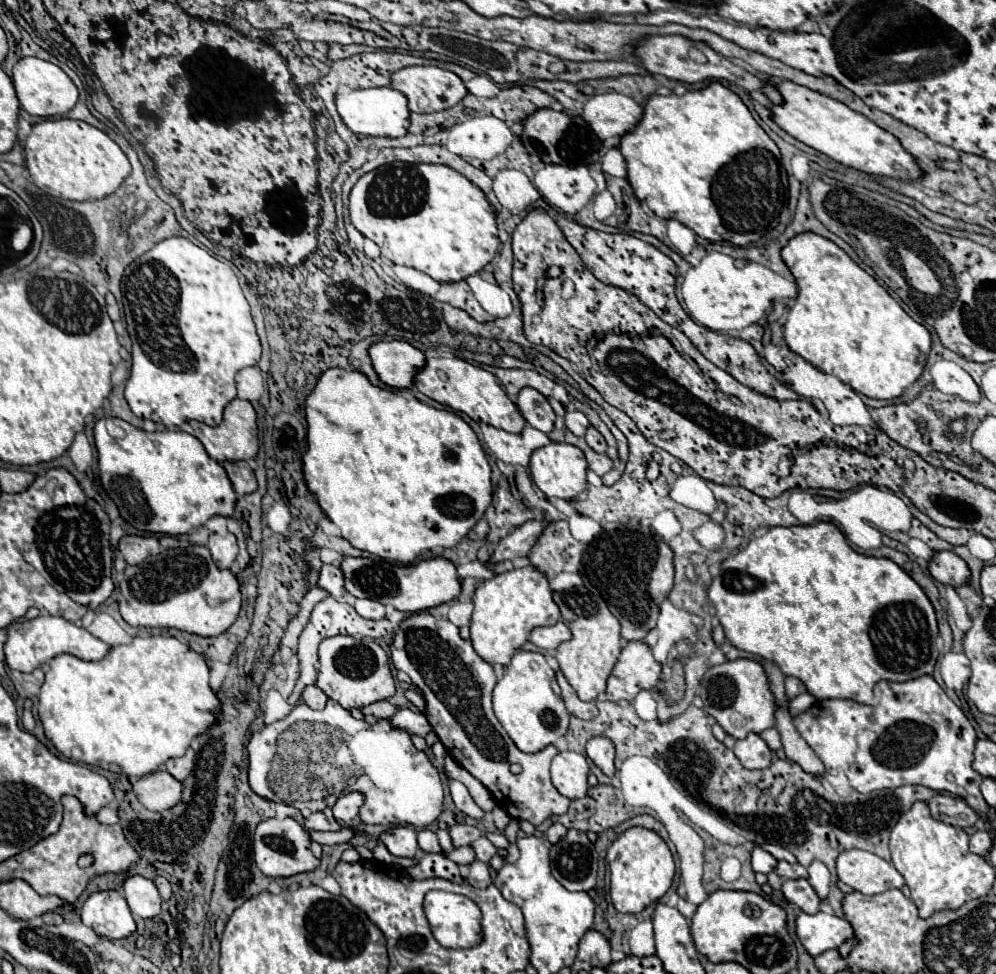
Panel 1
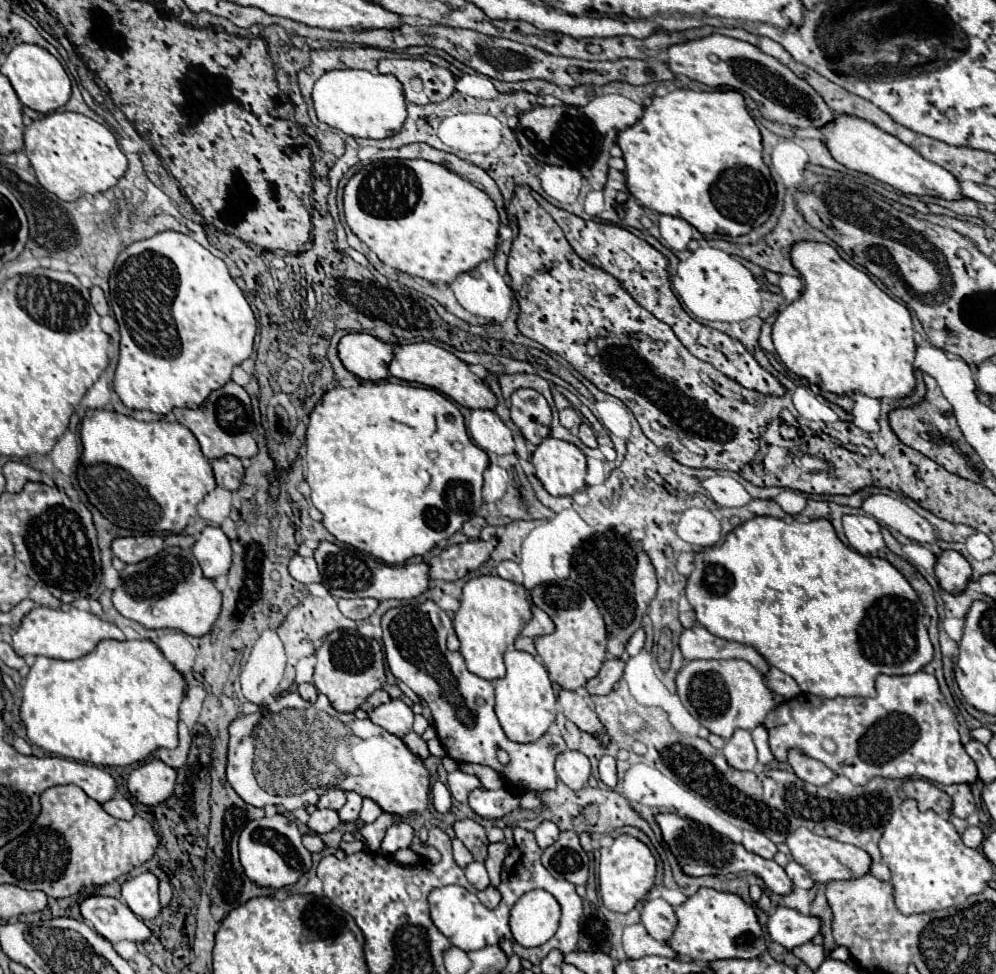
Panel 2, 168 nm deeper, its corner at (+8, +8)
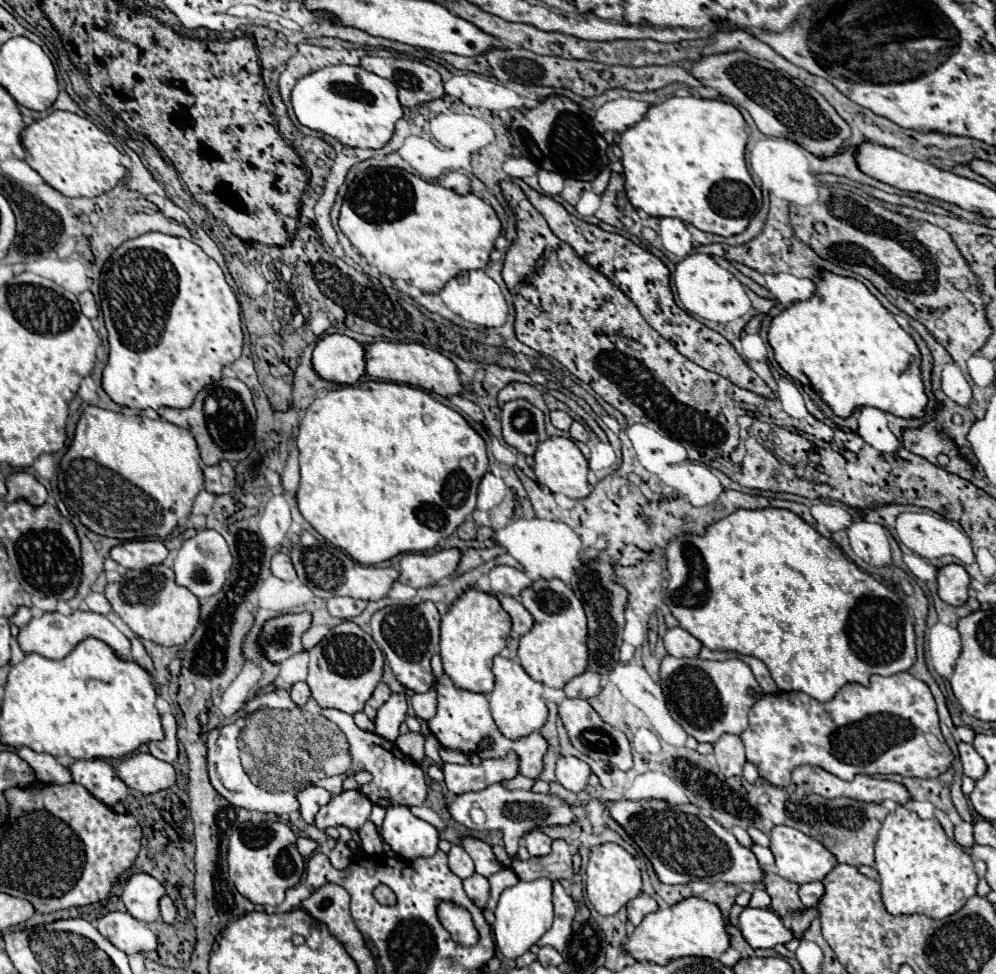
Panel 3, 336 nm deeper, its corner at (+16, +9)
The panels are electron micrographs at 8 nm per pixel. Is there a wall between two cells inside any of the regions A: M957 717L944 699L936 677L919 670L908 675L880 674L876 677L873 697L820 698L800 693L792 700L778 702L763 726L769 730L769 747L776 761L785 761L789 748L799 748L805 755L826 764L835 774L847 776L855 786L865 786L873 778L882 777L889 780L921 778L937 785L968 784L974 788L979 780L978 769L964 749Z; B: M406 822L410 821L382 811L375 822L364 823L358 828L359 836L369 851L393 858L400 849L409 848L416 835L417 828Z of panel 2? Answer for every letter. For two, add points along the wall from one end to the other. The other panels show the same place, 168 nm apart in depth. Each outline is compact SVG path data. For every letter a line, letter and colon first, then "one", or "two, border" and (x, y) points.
A: one
B: two, border (403, 819), (393, 822), (385, 830), (381, 839), (381, 852)

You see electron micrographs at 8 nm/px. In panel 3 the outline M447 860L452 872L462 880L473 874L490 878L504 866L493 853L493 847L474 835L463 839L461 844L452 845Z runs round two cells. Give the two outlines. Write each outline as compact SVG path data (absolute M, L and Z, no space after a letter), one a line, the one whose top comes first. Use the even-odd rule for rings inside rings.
M471 835L463 839L461 847L470 855L475 865L475 874L490 878L491 875L503 869L504 865L497 858L496 854L493 853L493 847L488 843L484 843L477 836Z
M461 844L452 845L449 853L447 854L449 868L457 874L460 879L468 879L471 875L475 874L475 865L466 850L461 847Z

